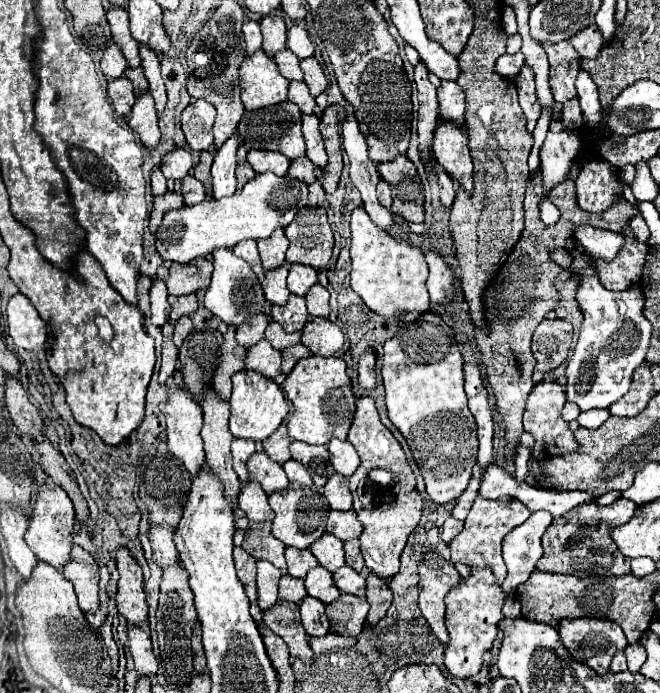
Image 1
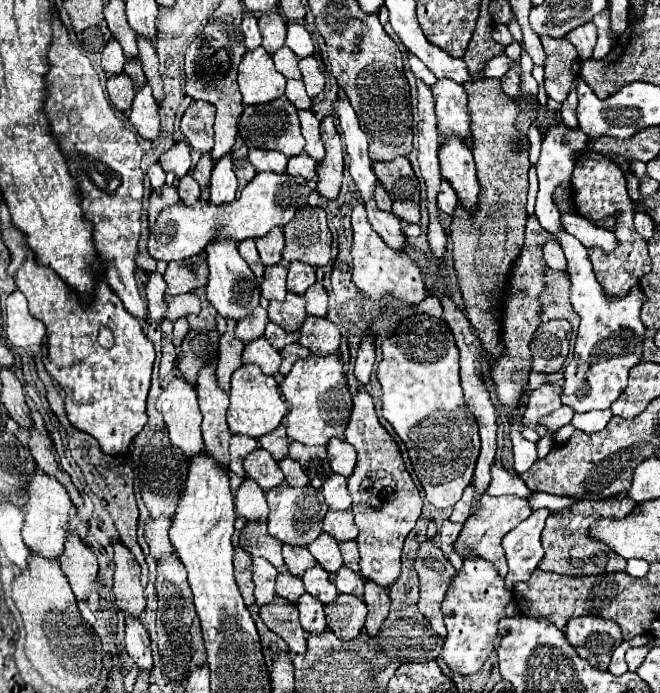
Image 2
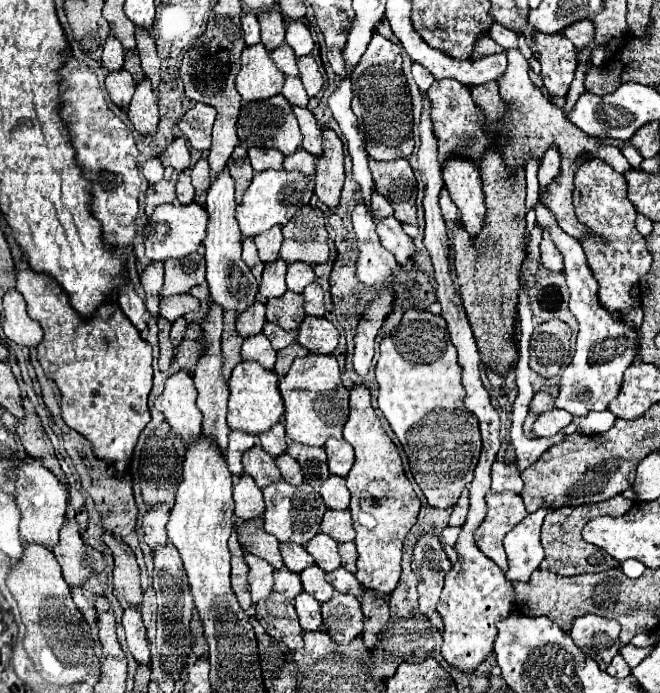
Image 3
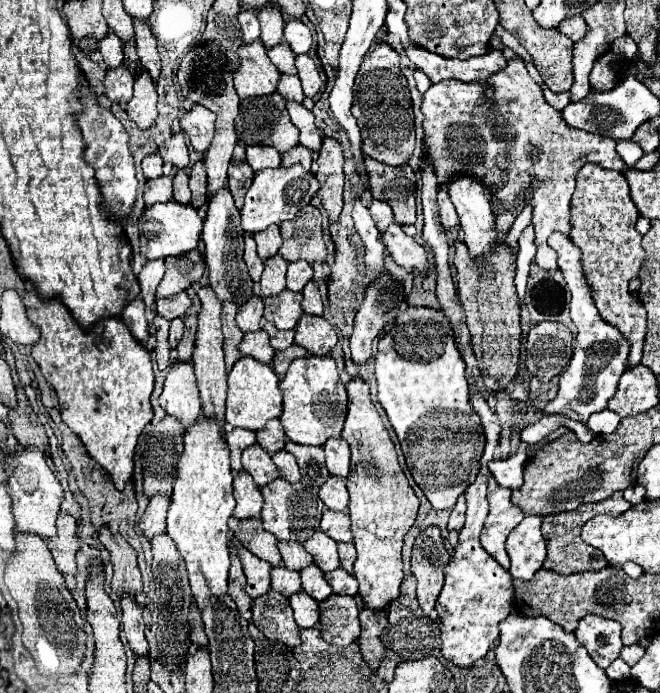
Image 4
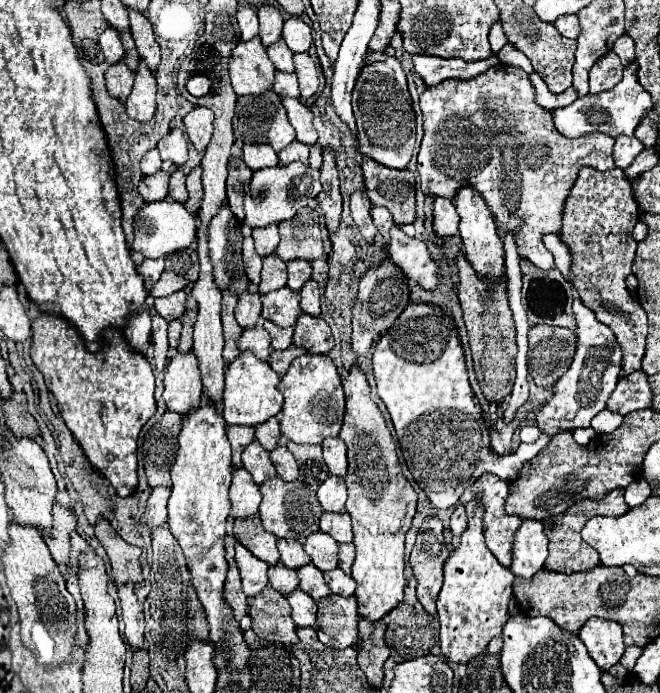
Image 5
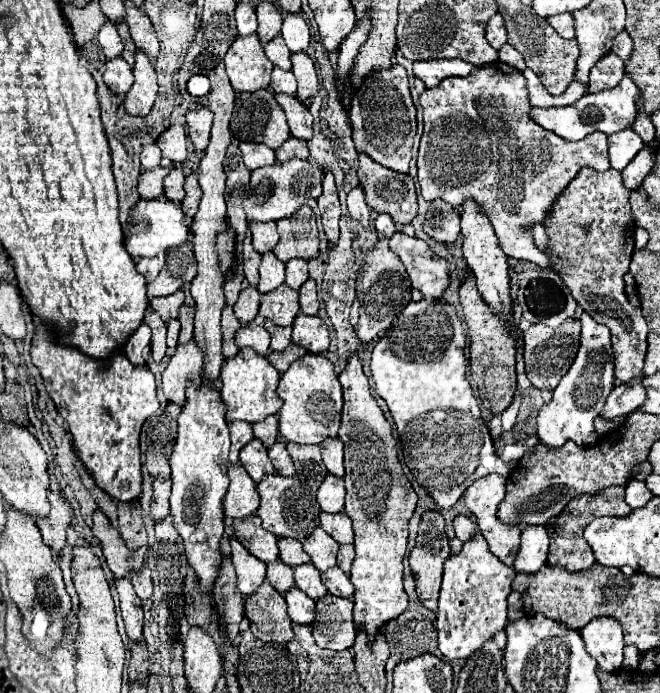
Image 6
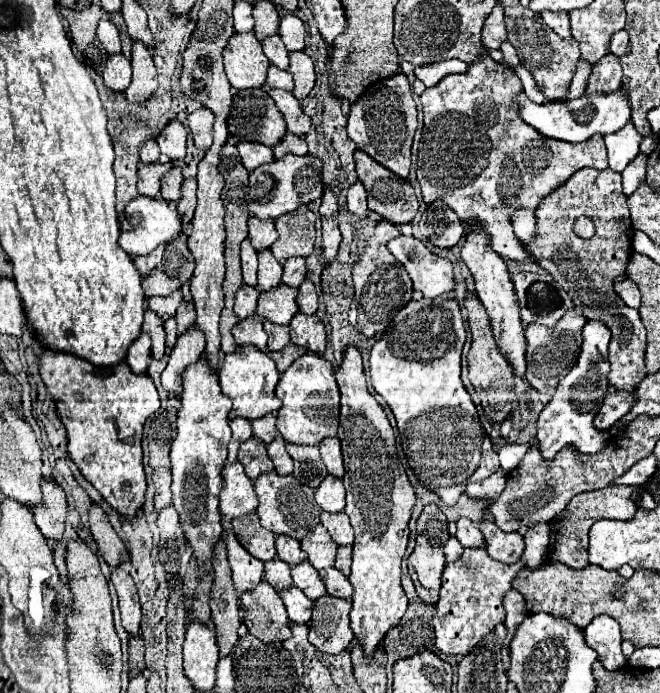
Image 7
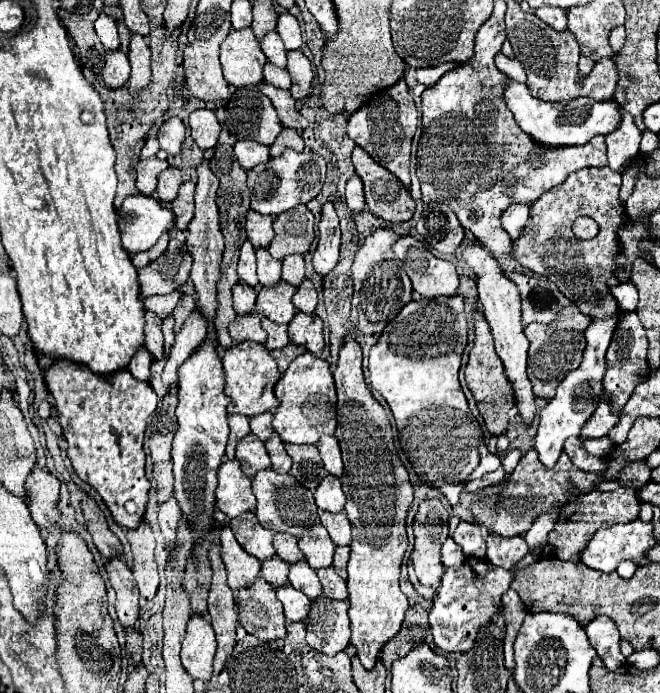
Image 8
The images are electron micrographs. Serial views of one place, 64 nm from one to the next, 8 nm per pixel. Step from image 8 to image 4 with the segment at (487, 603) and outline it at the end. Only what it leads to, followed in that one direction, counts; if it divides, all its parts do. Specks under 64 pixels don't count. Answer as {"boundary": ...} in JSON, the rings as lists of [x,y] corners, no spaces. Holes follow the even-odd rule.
{"boundary":[[[470,376],[470,406],[476,410],[476,414],[482,420],[482,428],[486,434],[486,446],[480,460],[480,472],[472,486],[466,488],[466,524],[460,530],[458,546],[454,548],[454,556],[450,564],[444,568],[446,582],[438,596],[436,610],[440,618],[440,638],[442,638],[442,656],[456,664],[458,668],[472,668],[480,658],[484,658],[490,650],[490,644],[498,638],[498,622],[504,620],[514,606],[514,586],[512,576],[480,546],[480,532],[488,514],[488,502],[486,502],[486,488],[488,488],[488,462],[492,460],[494,448],[500,444],[500,422],[498,414],[486,404],[486,398],[476,386],[476,380]]]}

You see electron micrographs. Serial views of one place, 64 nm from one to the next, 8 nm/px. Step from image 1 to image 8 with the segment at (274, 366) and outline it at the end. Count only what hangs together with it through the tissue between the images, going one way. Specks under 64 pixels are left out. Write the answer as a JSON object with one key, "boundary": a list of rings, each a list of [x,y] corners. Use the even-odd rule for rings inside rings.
{"boundary":[[[248,314],[248,316],[238,316],[232,324],[230,324],[230,336],[234,338],[234,342],[258,342],[264,344],[266,340],[266,332],[260,326],[260,316],[258,314]]]}

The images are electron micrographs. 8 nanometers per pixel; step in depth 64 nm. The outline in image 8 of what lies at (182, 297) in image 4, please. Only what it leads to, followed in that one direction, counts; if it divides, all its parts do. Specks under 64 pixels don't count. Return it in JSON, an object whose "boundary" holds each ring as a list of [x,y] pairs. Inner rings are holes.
{"boundary":[[[174,290],[172,294],[166,294],[166,296],[148,296],[148,298],[144,298],[144,306],[146,306],[146,310],[152,310],[154,314],[158,314],[164,320],[166,316],[172,314],[172,310],[180,302],[180,298],[182,298],[182,294],[178,290]]]}

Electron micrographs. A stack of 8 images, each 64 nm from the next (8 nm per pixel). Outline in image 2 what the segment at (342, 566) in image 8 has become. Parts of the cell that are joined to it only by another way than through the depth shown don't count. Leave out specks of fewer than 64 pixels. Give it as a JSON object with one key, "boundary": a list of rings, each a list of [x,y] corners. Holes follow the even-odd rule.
{"boundary":[[[350,540],[350,542],[342,542],[342,544],[340,544],[340,550],[342,550],[344,566],[348,566],[348,568],[354,570],[354,572],[360,572],[360,556],[358,556],[356,542],[354,542],[354,540]]]}

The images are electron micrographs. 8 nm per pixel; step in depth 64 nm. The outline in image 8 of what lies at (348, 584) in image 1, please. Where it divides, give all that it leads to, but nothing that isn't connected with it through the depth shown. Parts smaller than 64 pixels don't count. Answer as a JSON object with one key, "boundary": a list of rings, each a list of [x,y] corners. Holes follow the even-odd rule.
{"boundary":[[[332,566],[318,570],[318,578],[320,578],[322,586],[324,586],[324,596],[336,598],[336,600],[346,600],[348,598],[346,580],[340,578]]]}

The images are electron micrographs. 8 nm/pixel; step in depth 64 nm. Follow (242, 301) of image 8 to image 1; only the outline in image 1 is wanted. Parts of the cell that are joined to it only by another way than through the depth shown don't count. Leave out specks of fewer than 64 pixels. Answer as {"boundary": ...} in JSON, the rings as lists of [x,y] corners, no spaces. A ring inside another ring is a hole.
{"boundary":[[[264,314],[252,316],[252,320],[236,328],[236,342],[240,342],[240,346],[244,348],[252,348],[252,344],[258,344],[260,338],[264,338],[266,326],[268,326],[268,320]]]}

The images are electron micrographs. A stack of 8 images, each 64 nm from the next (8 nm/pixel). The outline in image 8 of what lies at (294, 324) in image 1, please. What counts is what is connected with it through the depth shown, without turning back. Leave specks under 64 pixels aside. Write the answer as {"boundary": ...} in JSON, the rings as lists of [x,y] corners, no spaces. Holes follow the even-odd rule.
{"boundary":[[[284,280],[272,288],[262,288],[258,292],[254,312],[270,318],[276,324],[288,324],[292,320],[292,316],[298,312],[296,306],[292,304],[294,292],[296,292],[296,288]]]}

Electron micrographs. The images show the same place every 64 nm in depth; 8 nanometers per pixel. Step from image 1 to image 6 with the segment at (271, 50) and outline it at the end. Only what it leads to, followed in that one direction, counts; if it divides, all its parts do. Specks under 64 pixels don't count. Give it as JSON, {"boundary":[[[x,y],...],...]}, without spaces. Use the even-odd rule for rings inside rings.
{"boundary":[[[260,2],[256,6],[256,14],[258,14],[258,38],[262,44],[268,44],[272,38],[276,38],[280,34],[282,28],[282,14],[278,12],[278,8],[272,2]]]}

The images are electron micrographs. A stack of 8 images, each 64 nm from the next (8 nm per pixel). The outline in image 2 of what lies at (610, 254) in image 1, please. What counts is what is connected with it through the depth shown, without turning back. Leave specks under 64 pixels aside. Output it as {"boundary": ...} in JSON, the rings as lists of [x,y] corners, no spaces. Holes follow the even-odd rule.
{"boundary":[[[562,184],[554,192],[554,202],[562,212],[562,226],[568,234],[576,236],[586,248],[600,248],[604,254],[612,254],[612,250],[618,246],[616,238],[612,236],[610,230],[604,228],[594,228],[594,224],[578,214],[572,214],[568,210],[568,202],[564,198],[564,192],[568,190],[570,184]]]}

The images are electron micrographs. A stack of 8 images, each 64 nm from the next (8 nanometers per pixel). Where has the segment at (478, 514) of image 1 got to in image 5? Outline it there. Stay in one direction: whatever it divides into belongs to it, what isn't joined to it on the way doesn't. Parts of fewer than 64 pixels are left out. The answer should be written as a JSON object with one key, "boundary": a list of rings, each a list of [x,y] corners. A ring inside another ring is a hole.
{"boundary":[[[482,474],[476,484],[470,486],[470,490],[478,496],[482,494],[482,502],[484,502],[484,538],[486,538],[486,546],[490,552],[498,552],[498,560],[500,564],[510,564],[512,562],[512,538],[516,528],[520,526],[520,516],[510,516],[504,512],[504,504],[508,498],[508,484],[502,482],[498,476],[494,474]]]}

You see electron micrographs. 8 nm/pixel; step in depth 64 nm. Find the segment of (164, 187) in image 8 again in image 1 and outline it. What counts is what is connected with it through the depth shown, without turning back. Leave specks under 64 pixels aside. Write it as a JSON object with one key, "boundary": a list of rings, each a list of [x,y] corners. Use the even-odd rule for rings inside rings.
{"boundary":[[[186,176],[182,180],[182,194],[184,194],[184,204],[188,206],[194,206],[206,198],[204,184],[200,184],[200,180],[196,180],[194,176]]]}

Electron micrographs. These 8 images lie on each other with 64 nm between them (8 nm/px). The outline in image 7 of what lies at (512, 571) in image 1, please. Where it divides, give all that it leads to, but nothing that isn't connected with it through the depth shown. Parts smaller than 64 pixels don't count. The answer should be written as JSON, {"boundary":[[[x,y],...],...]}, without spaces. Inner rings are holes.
{"boundary":[[[536,524],[526,530],[524,534],[526,548],[520,558],[526,568],[536,568],[548,558],[548,534],[550,534],[548,524]]]}

